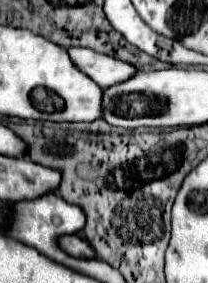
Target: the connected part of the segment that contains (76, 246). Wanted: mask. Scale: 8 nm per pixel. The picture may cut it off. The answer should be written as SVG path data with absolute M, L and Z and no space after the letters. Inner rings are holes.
M63 235L59 237L59 247L69 253L71 257L79 257L79 259L97 259L97 253L93 251L93 247L83 241L77 235Z

